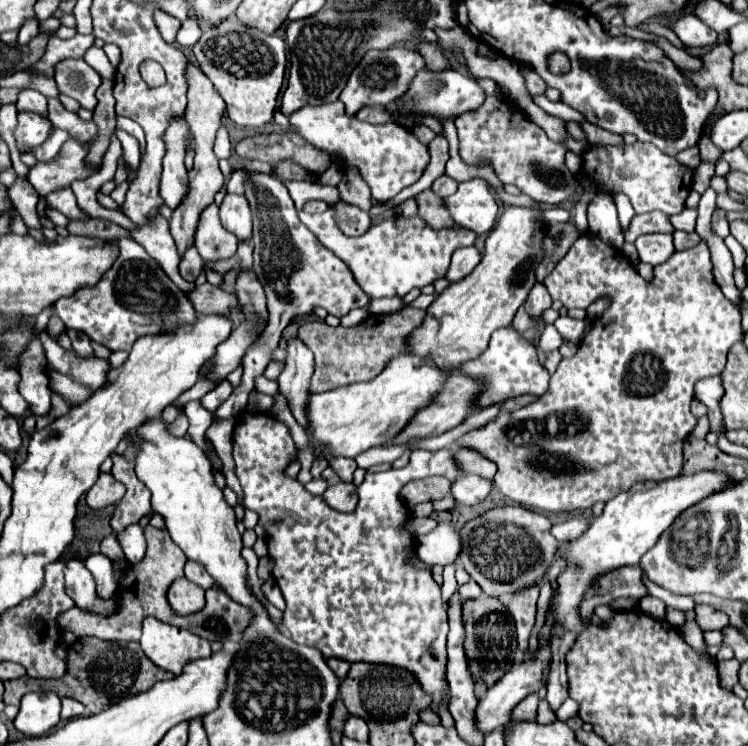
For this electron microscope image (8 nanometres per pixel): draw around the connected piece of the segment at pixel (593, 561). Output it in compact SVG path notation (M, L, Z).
M702 470L692 476L676 476L660 482L640 482L634 484L628 492L618 494L610 502L606 502L600 518L592 520L588 532L580 538L572 540L566 548L566 558L570 560L570 568L558 576L558 598L556 598L556 622L564 624L564 630L574 634L584 632L584 624L578 614L578 604L582 602L582 594L592 586L594 576L600 572L610 572L612 568L620 568L624 564L638 564L640 558L656 544L664 530L688 508L702 502L704 498L722 492L728 488L732 478L724 472Z

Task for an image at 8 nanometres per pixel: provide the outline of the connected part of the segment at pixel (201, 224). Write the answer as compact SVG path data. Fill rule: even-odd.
M216 204L202 210L194 234L194 246L202 260L224 260L234 256L234 236L220 224Z

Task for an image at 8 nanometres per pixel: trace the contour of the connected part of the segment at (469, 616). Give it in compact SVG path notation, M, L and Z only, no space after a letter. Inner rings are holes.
M488 596L468 600L462 606L462 624L466 630L464 652L472 680L482 680L486 688L494 686L516 662L516 626L510 610L500 600L488 600Z

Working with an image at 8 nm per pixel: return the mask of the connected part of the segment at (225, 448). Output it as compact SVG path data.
M214 416L212 426L206 430L206 438L210 440L210 444L214 446L216 454L220 456L220 460L224 462L224 476L228 486L236 492L240 504L244 500L244 492L240 488L240 482L234 474L234 460L232 460L232 430L234 430L234 422L236 420L218 420Z

